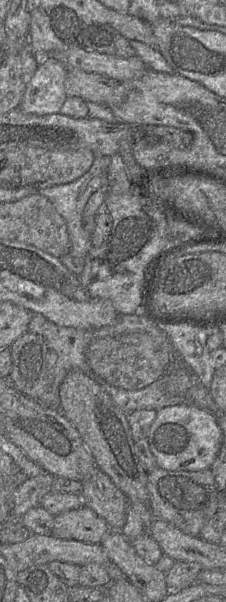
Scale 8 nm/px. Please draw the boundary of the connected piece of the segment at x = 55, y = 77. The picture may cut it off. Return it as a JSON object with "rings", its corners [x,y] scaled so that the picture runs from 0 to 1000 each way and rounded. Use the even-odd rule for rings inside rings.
{"rings":[[[217,95],[168,108],[80,179],[159,191],[261,188],[296,163],[283,141],[292,128],[296,113]]]}

